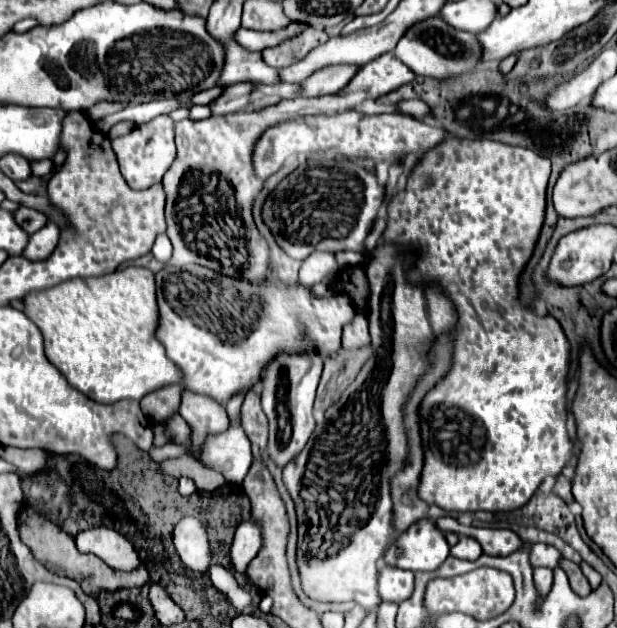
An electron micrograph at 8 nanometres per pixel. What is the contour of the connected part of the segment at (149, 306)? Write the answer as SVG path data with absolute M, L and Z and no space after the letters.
M129 266L125 270L107 274L103 278L75 278L71 282L61 282L59 286L55 286L55 290L47 290L47 294L31 294L31 298L25 298L25 314L39 326L39 330L43 332L45 338L45 354L47 358L57 366L57 370L65 376L65 380L79 392L83 392L87 398L99 402L99 404L113 404L119 400L141 400L143 396L169 386L169 384L177 384L181 386L181 390L185 390L183 386L183 372L167 358L163 344L155 338L157 326L159 326L159 306L157 306L157 292L155 292L155 274L147 268L139 268L139 266Z

